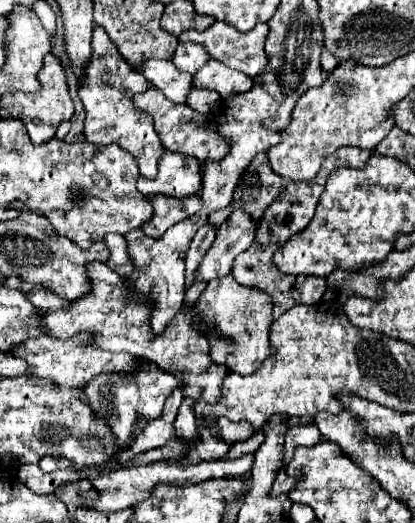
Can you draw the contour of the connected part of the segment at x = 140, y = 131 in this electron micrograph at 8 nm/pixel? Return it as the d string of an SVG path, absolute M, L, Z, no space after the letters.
M96 26L92 32L92 56L86 66L86 80L82 76L80 82L80 100L86 108L86 120L84 120L84 138L92 144L118 144L120 148L128 150L134 158L138 158L140 174L144 178L154 178L156 162L160 160L160 154L164 154L164 146L154 130L152 118L146 112L136 110L132 104L134 94L140 94L148 90L148 82L144 76L138 76L132 66L122 58L116 44L110 40L106 30L102 26Z

